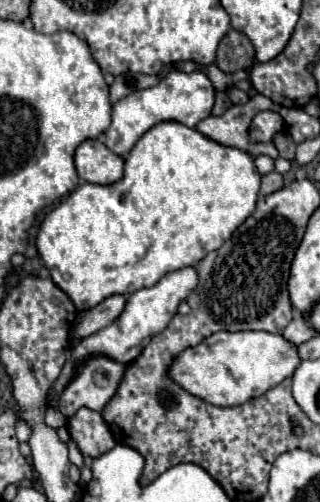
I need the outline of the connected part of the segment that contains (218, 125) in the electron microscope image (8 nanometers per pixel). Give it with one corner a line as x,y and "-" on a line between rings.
256,94
246,104
240,104
240,112
228,108
222,116
204,118
202,122
198,122
196,128
218,144
240,148
254,156
268,154
274,158
274,156
278,156
278,150
272,144
252,144
250,136
248,136
248,128
250,128
254,114
258,114
262,110
274,110
274,108
280,108
280,106
270,102
270,98

